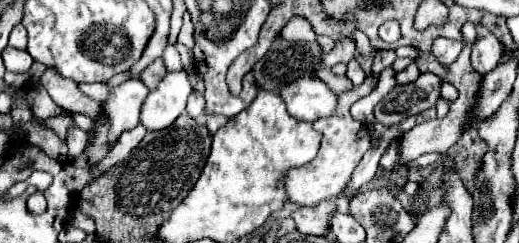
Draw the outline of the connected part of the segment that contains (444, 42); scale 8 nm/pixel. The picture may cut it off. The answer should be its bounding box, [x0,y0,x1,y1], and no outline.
[432,36,462,66]

